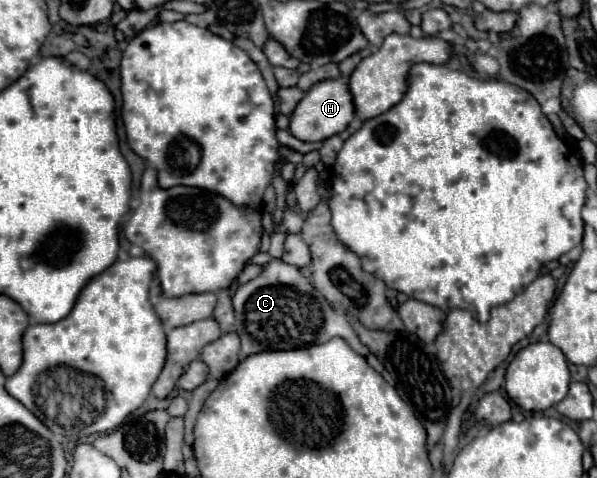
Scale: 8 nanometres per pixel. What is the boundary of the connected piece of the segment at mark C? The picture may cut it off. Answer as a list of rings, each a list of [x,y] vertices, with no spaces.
[[[272,259],[262,267],[262,273],[240,285],[232,297],[236,311],[236,333],[242,341],[240,359],[268,349],[296,349],[312,343],[324,343],[332,337],[342,337],[356,353],[370,355],[370,349],[358,339],[346,315],[328,307],[328,301],[312,287],[298,267]]]

